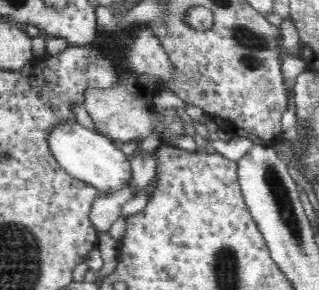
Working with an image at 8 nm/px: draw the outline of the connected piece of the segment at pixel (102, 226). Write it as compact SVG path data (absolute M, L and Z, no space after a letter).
M125 187L114 192L110 192L107 196L105 192L98 194L98 199L90 208L89 219L92 221L97 232L108 232L110 226L120 218L120 210L122 205L128 202L130 198L134 198L134 194L139 188Z

